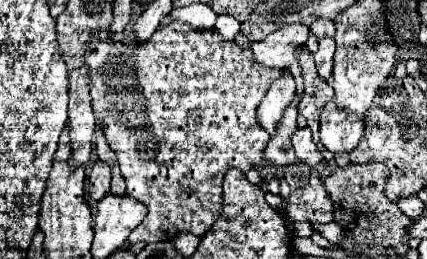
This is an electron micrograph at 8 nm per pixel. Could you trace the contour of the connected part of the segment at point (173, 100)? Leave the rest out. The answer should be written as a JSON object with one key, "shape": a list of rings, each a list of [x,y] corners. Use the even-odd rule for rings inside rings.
{"shape":[[[171,21],[165,27],[159,27],[153,37],[149,39],[149,43],[145,45],[123,45],[123,43],[115,43],[115,41],[91,41],[89,49],[87,49],[87,63],[89,63],[89,77],[91,77],[91,99],[93,99],[93,111],[95,117],[101,121],[103,133],[107,137],[109,147],[117,153],[119,159],[119,167],[121,167],[121,175],[127,183],[127,195],[141,201],[149,213],[143,219],[143,223],[139,227],[135,227],[129,235],[131,243],[137,241],[145,241],[145,243],[157,243],[157,241],[171,241],[177,233],[187,231],[193,235],[205,235],[207,229],[211,229],[213,221],[219,217],[221,207],[223,207],[223,177],[227,173],[227,169],[241,169],[243,173],[247,173],[249,169],[259,169],[259,167],[267,167],[269,163],[263,157],[263,149],[267,147],[267,141],[271,139],[267,135],[267,131],[259,125],[257,121],[257,105],[263,99],[267,87],[271,85],[273,79],[277,79],[283,69],[271,69],[265,65],[255,65],[255,59],[251,57],[251,49],[243,49],[239,47],[235,41],[227,41],[223,39],[219,33],[215,31],[195,31],[191,29],[191,25],[183,23],[183,21]]]}

